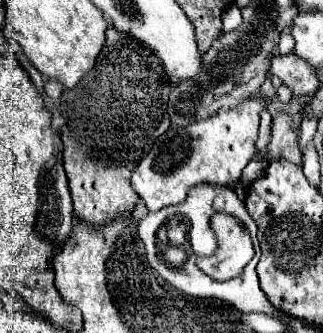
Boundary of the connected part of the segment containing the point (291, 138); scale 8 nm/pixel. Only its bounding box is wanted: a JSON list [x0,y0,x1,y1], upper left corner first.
[266,114,302,164]

